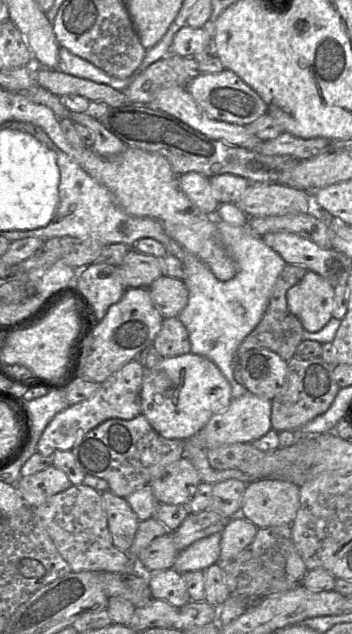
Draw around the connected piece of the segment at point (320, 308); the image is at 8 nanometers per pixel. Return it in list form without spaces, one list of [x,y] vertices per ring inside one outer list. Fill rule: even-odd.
[[[306,271],[304,277],[287,292],[287,304],[304,330],[308,332],[320,331],[333,317],[334,287],[321,275]]]

